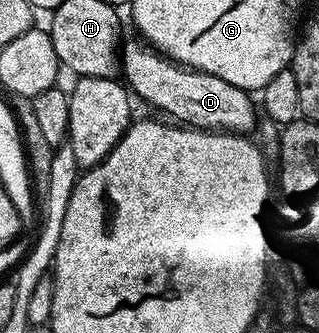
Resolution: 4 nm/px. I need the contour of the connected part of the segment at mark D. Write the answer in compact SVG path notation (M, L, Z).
M136 42L126 47L124 44L119 51L120 74L125 74L123 82L136 98L138 95L143 102L162 111L165 114L162 116L199 131L249 133L256 128L259 111L253 108L254 96L250 92L239 89L239 85L231 85L231 81L223 81L223 77L168 59L144 42Z

